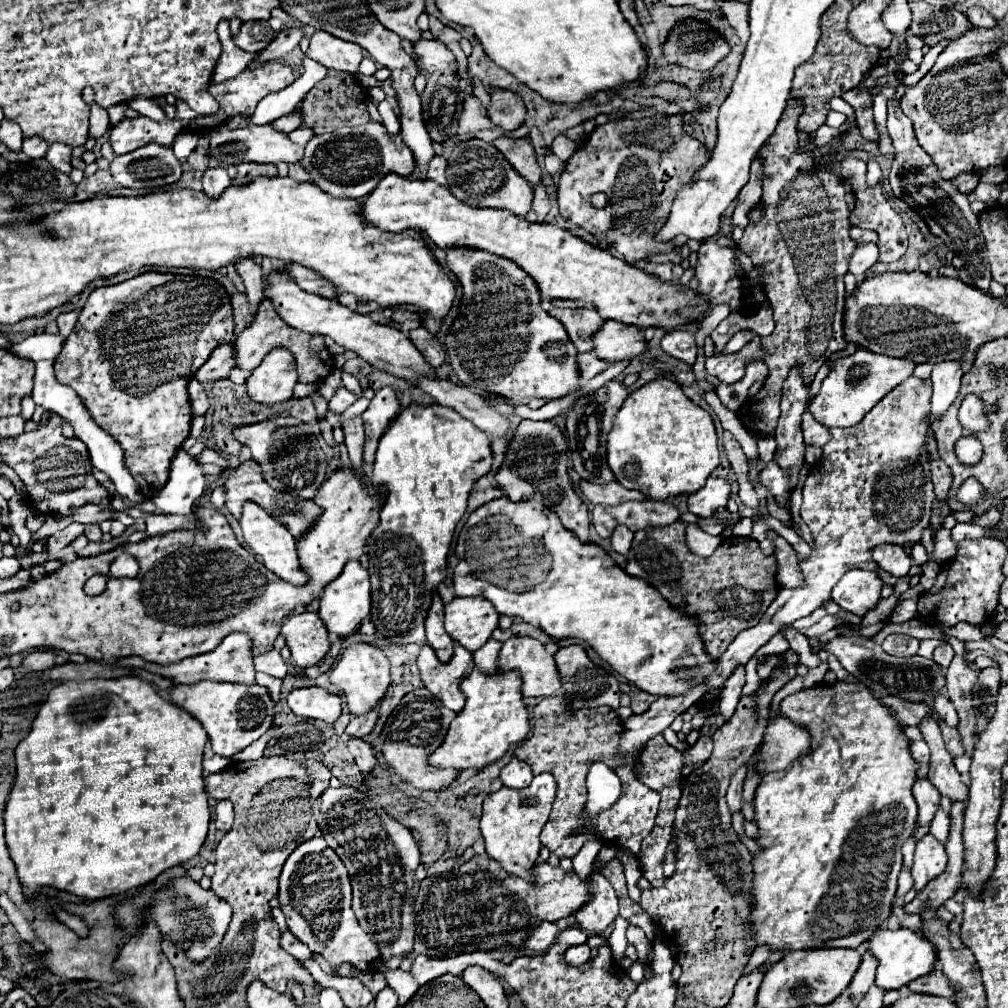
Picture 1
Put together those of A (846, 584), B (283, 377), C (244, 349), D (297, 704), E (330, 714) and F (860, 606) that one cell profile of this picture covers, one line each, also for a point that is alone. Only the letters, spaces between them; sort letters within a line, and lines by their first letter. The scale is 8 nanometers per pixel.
A F
B
C
D E

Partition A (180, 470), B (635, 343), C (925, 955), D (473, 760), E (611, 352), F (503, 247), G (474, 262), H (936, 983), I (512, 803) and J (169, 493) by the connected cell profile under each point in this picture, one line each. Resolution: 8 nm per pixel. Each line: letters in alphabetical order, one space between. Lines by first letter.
A J
B E
C
D
F
G
H
I

